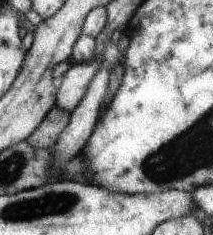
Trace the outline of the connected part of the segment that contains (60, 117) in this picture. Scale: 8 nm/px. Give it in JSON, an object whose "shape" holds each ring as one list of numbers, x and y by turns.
{"shape":[[54,105,48,117,37,126,37,129,27,138,27,141,35,148,42,150,51,149,57,144,59,134,65,130,65,126,69,122,70,113]]}

